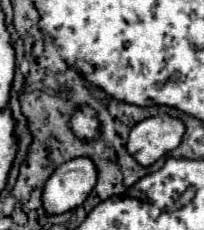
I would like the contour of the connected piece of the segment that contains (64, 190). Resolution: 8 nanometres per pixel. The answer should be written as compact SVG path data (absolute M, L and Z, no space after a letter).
M72 158L48 178L42 194L46 214L62 214L84 204L98 182L98 170L90 158Z

